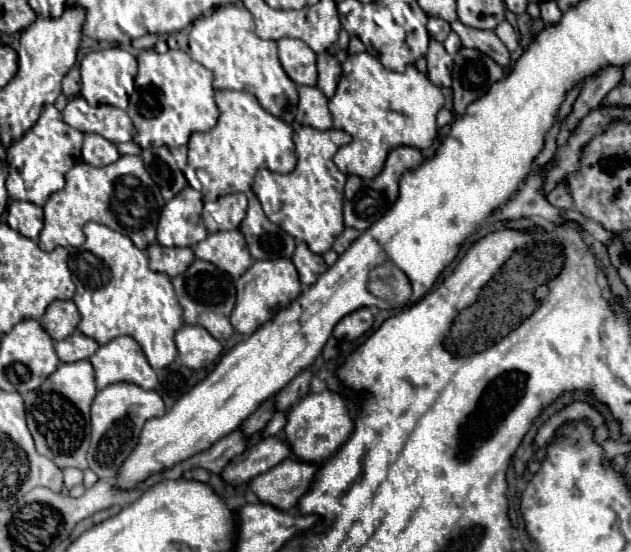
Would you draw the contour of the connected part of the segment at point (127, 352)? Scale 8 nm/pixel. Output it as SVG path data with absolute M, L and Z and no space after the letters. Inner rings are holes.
M117 337L101 345L89 361L95 369L97 389L117 381L133 381L141 389L155 389L157 385L157 375L133 337Z

